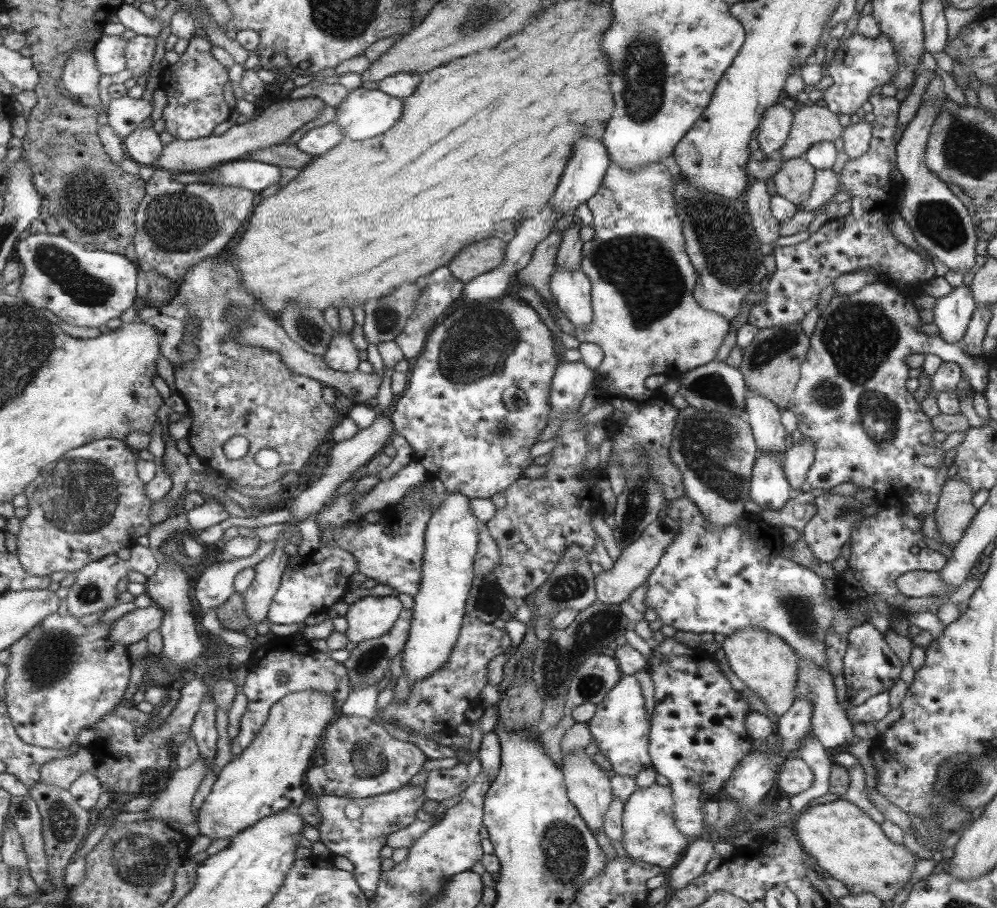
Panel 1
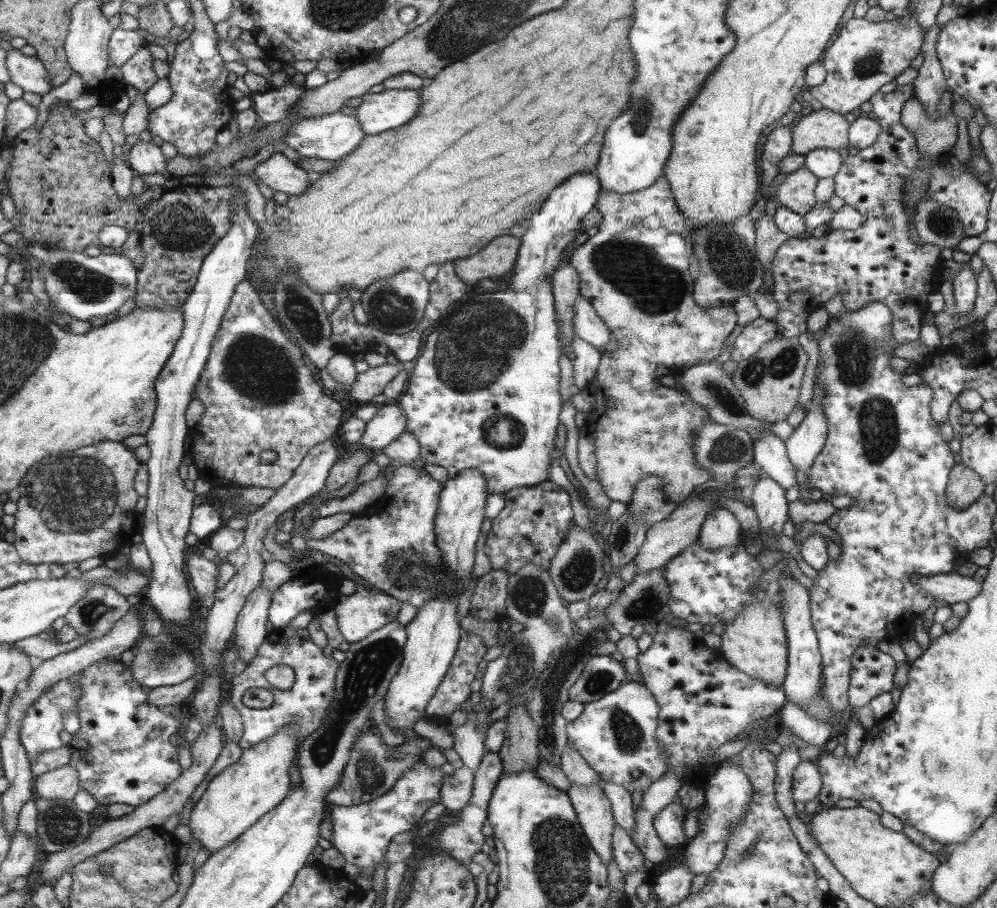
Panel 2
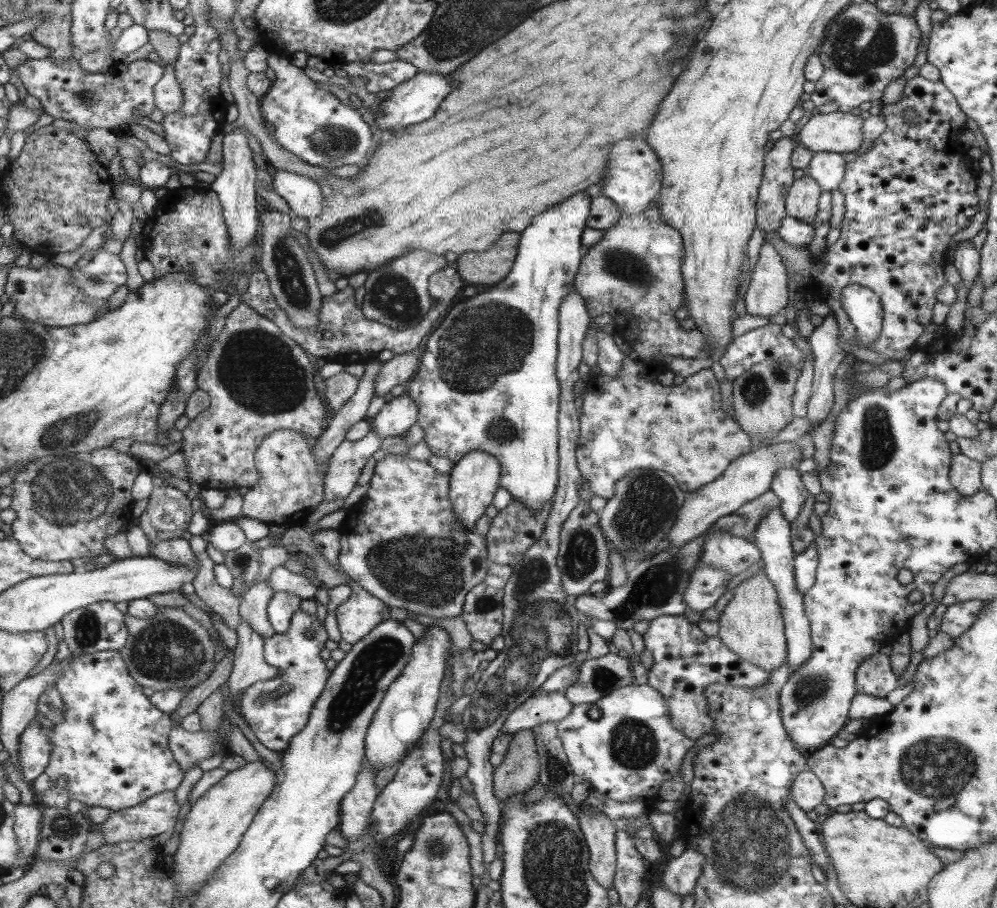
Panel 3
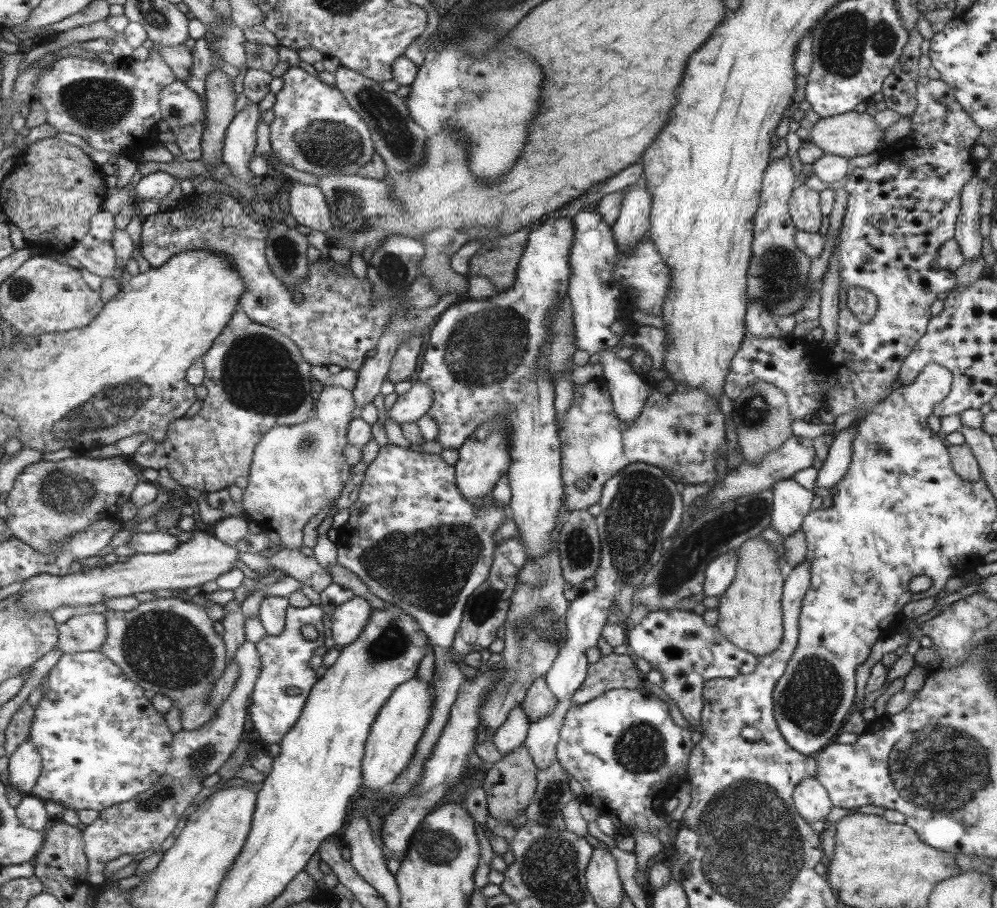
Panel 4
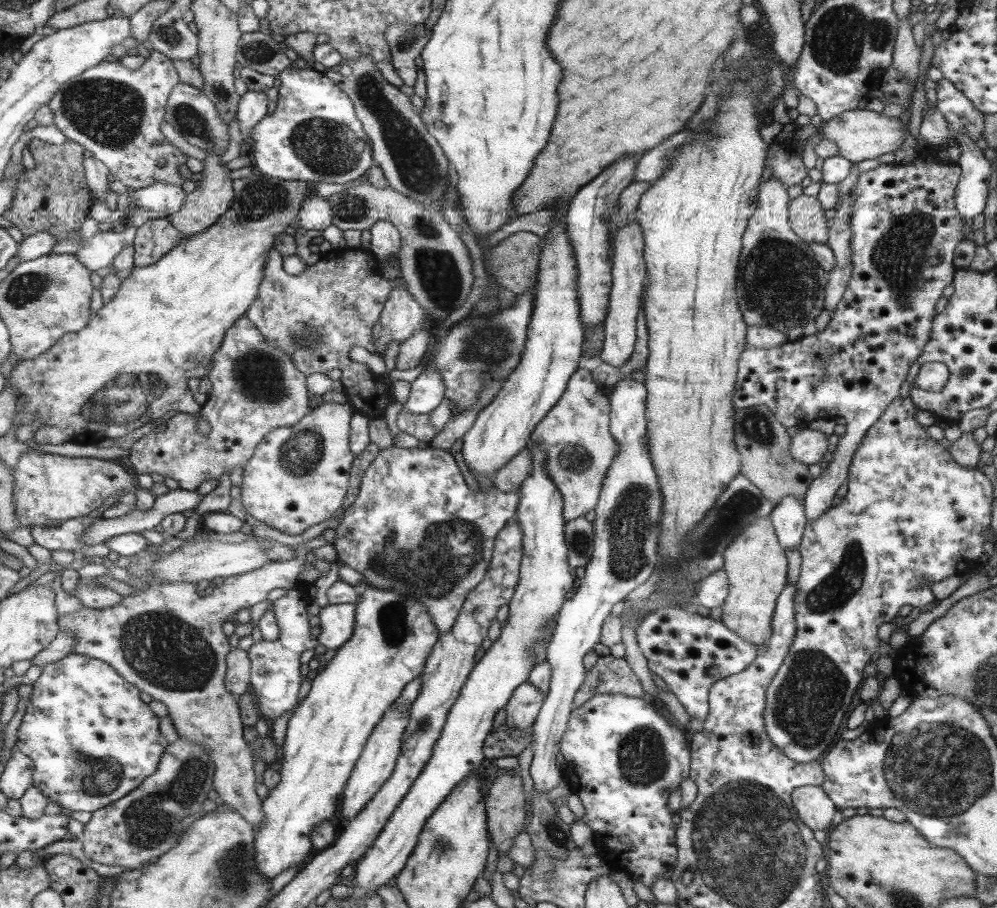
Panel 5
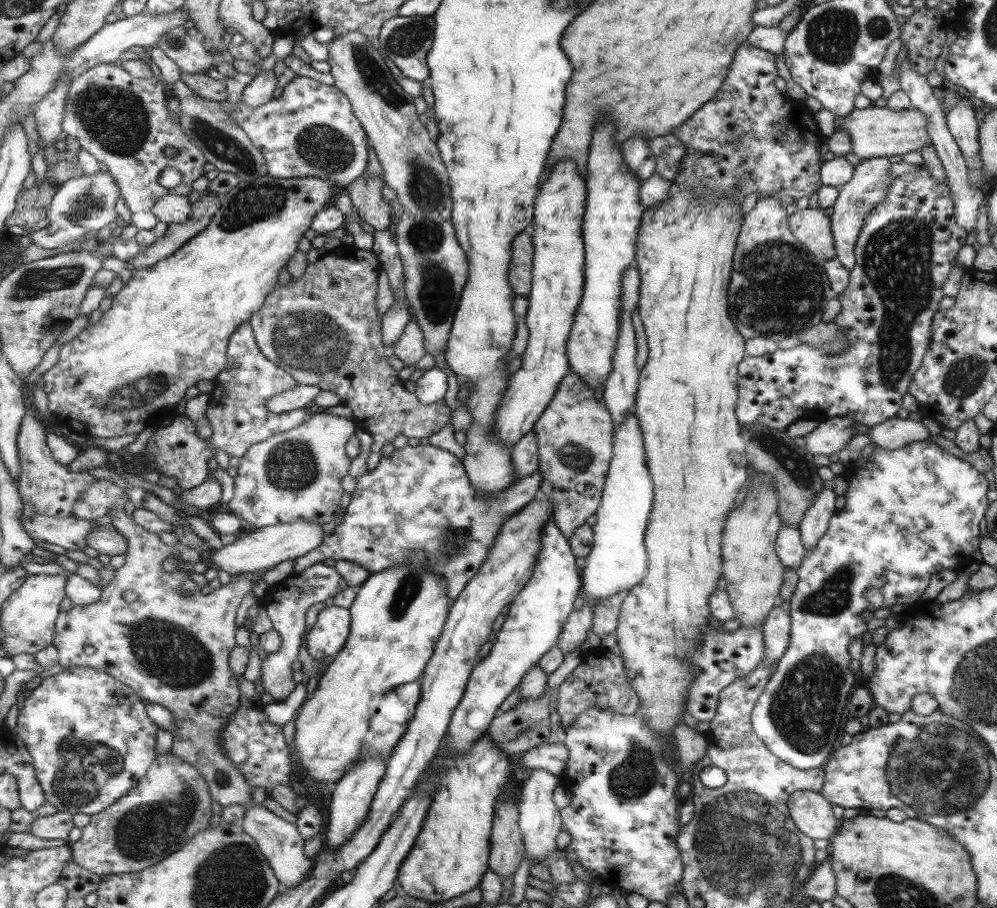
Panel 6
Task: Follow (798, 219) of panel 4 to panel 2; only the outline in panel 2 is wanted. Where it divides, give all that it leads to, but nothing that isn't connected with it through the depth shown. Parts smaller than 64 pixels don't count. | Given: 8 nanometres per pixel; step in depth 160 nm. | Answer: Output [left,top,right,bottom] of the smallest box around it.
[773,166,817,216]

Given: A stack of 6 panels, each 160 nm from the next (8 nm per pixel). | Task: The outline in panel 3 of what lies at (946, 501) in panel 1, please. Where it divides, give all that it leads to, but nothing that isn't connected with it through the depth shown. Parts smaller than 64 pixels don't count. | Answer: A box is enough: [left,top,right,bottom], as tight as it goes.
[950,454,980,496]

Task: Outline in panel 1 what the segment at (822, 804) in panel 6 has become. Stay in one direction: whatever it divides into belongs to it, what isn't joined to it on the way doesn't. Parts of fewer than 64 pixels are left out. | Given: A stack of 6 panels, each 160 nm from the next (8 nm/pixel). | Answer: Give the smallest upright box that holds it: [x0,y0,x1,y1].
[777,757,813,798]

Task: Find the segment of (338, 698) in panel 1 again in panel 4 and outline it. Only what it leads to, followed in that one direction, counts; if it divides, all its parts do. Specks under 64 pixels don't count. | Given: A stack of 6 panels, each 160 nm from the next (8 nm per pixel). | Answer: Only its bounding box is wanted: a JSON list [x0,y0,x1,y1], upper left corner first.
[250,605,325,744]

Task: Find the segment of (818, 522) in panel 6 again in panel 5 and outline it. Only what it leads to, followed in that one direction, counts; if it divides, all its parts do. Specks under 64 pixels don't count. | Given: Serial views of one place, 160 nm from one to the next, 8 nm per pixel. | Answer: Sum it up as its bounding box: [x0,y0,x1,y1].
[732,146,963,520]

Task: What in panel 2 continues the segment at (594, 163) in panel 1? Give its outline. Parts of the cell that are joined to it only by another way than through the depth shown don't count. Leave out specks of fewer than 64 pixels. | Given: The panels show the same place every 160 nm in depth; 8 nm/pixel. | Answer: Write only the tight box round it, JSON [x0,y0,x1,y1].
[397,173,601,494]

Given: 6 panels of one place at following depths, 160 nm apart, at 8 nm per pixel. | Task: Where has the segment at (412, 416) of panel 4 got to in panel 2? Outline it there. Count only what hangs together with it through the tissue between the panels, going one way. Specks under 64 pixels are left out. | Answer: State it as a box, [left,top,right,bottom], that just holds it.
[359,404,406,449]

